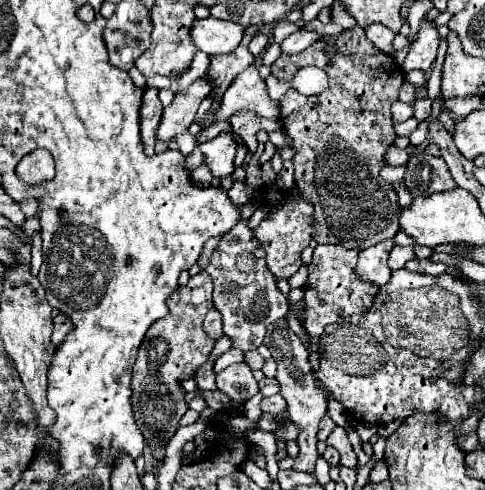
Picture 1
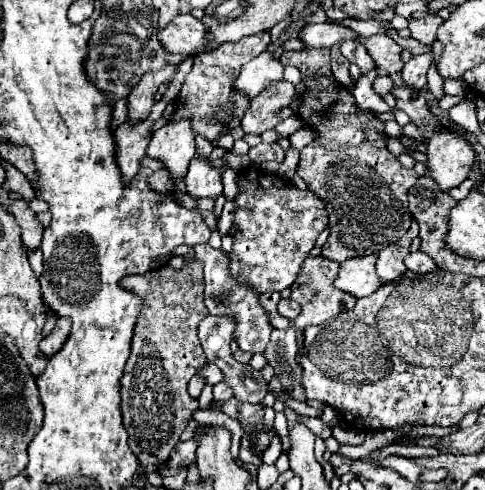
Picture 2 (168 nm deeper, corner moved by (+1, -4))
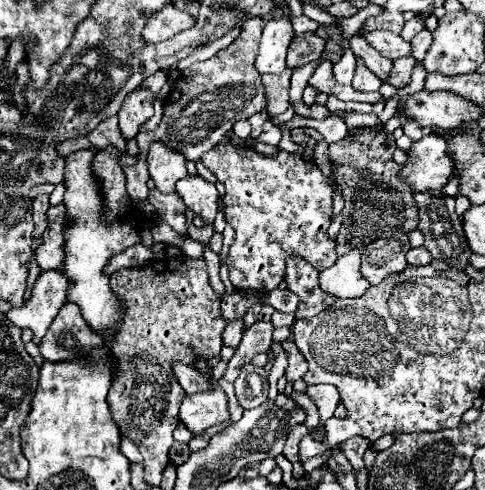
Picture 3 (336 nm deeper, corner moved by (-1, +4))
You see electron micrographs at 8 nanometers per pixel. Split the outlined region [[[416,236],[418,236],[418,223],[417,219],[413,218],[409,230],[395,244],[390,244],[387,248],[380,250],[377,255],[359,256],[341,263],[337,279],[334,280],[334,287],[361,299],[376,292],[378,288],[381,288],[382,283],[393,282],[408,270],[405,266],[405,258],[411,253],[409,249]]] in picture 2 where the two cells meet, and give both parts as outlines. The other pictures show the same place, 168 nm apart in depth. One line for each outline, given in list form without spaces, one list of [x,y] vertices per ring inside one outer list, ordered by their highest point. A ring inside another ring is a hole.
[[[413,218],[405,235],[401,236],[395,244],[390,244],[387,248],[380,250],[376,255],[377,275],[382,283],[393,282],[408,270],[405,266],[405,258],[411,253],[409,249],[416,236],[418,236],[418,223],[417,219]]]
[[[367,255],[345,260],[338,269],[334,287],[357,299],[376,292],[382,285],[377,275],[376,258],[376,255]]]

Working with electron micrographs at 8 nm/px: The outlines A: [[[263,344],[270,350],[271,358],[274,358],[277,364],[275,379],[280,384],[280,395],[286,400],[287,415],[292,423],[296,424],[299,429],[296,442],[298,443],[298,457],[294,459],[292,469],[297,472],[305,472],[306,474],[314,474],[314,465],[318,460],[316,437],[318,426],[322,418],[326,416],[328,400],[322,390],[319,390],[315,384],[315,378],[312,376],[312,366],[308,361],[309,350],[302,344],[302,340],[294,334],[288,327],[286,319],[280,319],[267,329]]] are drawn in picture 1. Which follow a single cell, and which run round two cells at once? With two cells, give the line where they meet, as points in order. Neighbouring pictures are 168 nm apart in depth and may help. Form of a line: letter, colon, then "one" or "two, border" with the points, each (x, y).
A: one

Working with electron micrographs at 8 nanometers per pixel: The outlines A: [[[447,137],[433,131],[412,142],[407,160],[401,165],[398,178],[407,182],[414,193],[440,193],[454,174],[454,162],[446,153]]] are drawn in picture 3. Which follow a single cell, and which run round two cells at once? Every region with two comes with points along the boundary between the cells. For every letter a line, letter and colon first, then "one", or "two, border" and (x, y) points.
A: one

